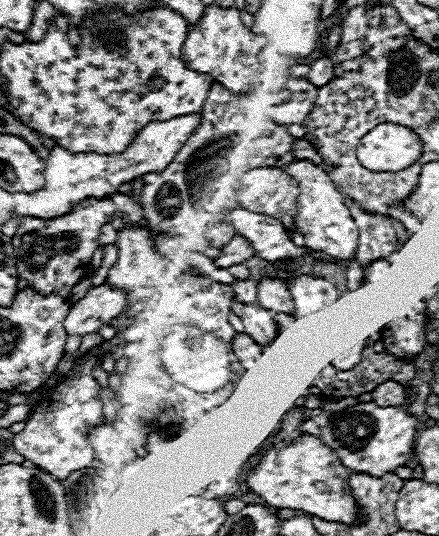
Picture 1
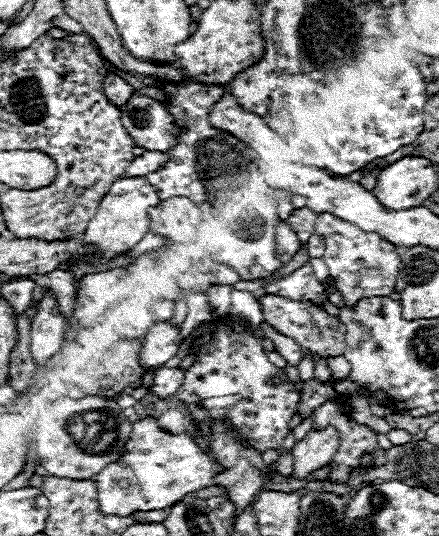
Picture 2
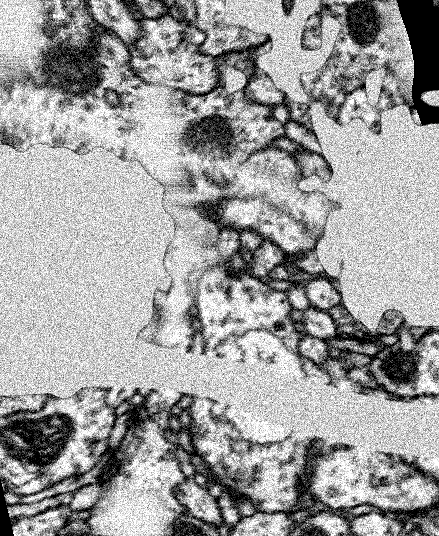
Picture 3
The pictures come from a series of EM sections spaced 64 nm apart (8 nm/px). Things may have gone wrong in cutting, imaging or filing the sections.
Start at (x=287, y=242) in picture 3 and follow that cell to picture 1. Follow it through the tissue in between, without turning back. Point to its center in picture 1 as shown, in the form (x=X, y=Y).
(x=271, y=241)

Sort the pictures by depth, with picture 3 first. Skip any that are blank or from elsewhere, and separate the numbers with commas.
3, 1, 2

